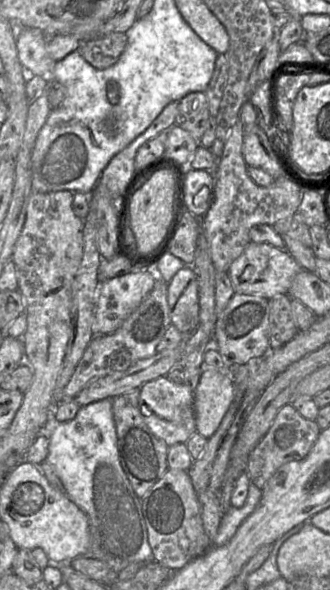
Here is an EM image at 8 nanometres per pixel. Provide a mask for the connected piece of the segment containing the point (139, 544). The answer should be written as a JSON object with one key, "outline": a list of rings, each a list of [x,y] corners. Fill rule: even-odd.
{"outline":[[[112,398],[98,400],[80,407],[72,420],[54,422],[48,433],[46,462],[60,479],[67,496],[88,517],[91,545],[85,556],[103,560],[119,573],[131,564],[145,564],[154,559],[141,499],[133,491],[120,461],[112,405]]]}

